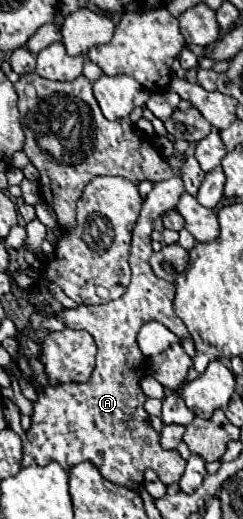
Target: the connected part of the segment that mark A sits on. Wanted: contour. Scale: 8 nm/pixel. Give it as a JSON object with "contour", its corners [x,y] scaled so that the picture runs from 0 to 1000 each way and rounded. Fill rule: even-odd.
{"contour":[[[712,337],[687,349],[638,353],[621,372],[597,380],[572,422],[547,437],[531,495],[547,534],[498,576],[424,588],[317,588],[300,595],[251,595],[243,603],[210,603],[193,588],[160,588],[152,603],[177,611],[235,611],[284,634],[342,634],[383,645],[399,661],[399,703],[350,738],[210,738],[177,715],[169,684],[111,692],[78,676],[70,703],[86,726],[152,753],[152,773],[136,773],[128,827],[111,830],[95,869],[128,877],[152,896],[235,888],[267,908],[284,908],[317,892],[366,888],[399,900],[424,923],[481,934],[580,931],[605,904],[630,904],[679,934],[720,931],[753,915],[761,884],[737,877],[737,869],[679,869],[654,857],[654,834],[621,823],[613,796],[588,788],[605,761],[588,757],[572,734],[588,723],[613,723],[613,692],[564,665],[564,642],[605,618],[671,622],[728,649],[778,653],[770,630],[753,630],[753,618],[720,607],[712,595],[720,553],[654,538],[613,511],[613,495],[630,487],[630,422],[720,403],[720,391],[753,368],[753,349],[737,337]],[[152,742],[177,750],[160,753]]]}

